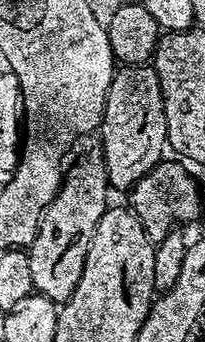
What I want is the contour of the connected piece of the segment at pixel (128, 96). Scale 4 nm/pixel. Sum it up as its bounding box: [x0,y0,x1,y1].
[97,64,169,191]

